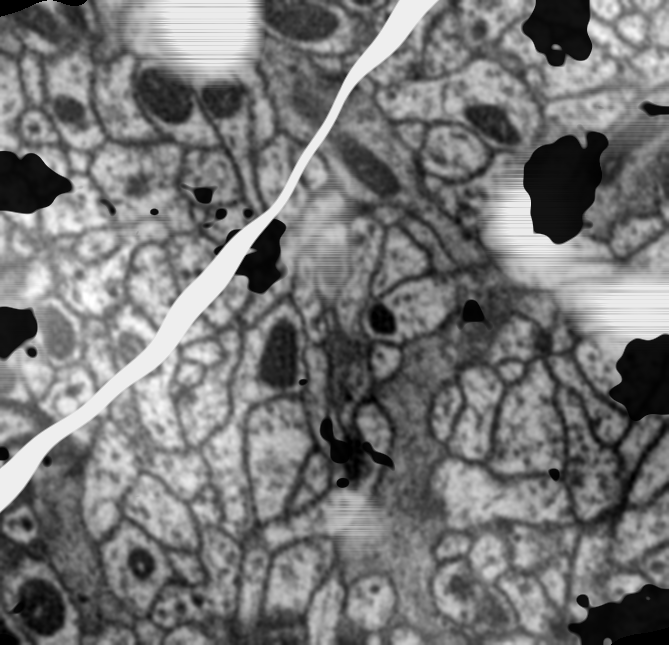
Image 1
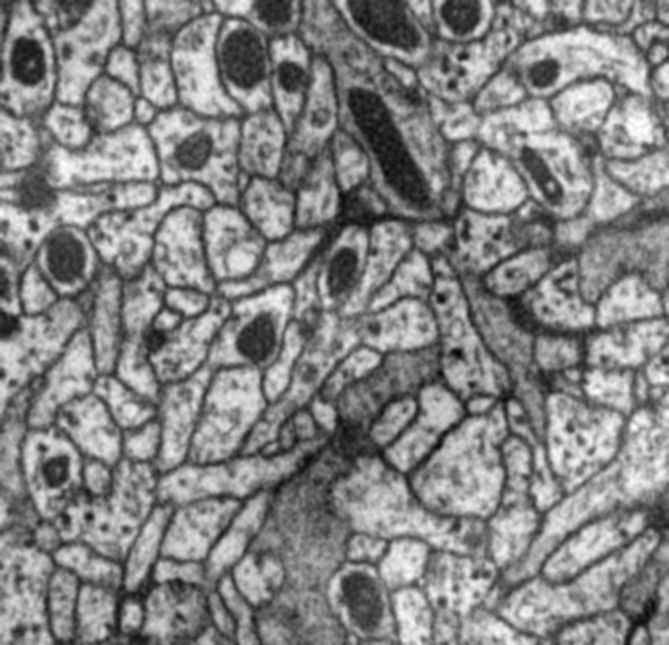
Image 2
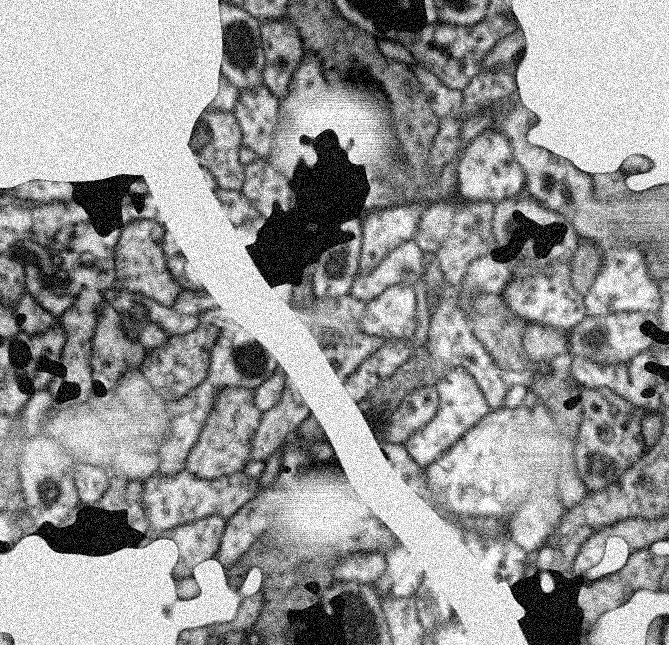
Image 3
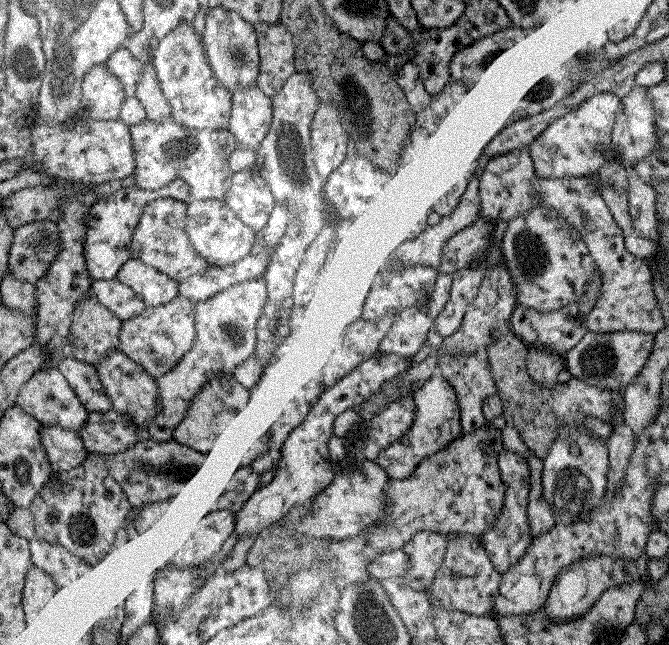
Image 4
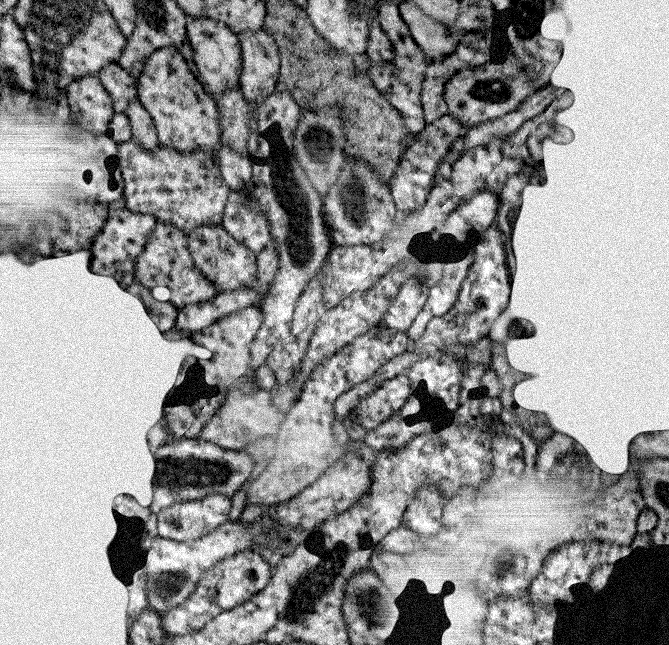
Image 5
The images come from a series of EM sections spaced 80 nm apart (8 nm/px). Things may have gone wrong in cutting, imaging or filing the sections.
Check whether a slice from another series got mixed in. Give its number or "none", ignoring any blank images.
none

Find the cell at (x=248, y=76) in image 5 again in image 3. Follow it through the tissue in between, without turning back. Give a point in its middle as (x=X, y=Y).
(x=281, y=39)

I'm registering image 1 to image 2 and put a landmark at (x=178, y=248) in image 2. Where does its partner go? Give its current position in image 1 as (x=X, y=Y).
(x=152, y=288)

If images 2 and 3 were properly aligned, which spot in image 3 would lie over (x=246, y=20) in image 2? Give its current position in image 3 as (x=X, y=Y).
(x=243, y=8)

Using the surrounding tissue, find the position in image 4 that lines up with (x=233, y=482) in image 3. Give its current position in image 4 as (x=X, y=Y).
(x=246, y=473)

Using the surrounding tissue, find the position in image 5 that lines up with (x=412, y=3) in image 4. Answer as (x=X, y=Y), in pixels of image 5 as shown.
(x=414, y=26)

